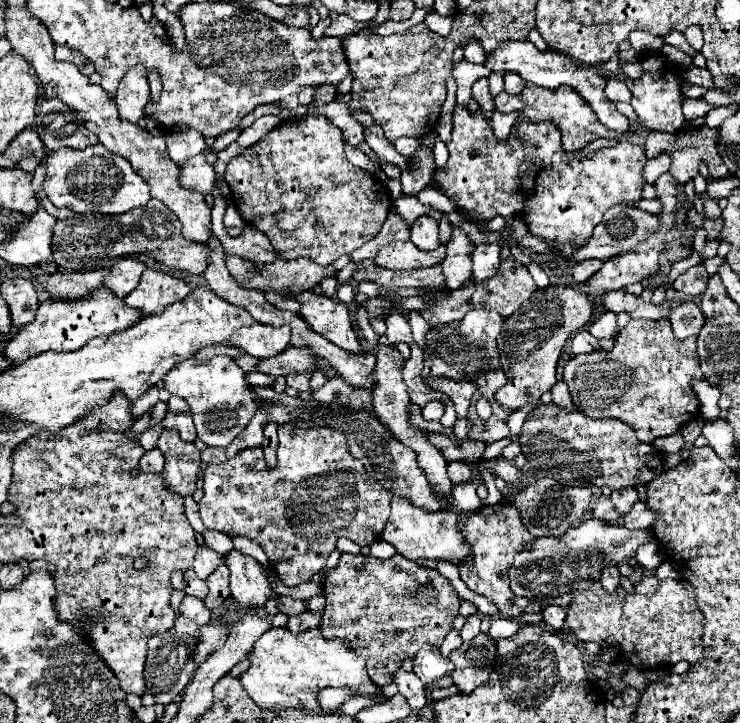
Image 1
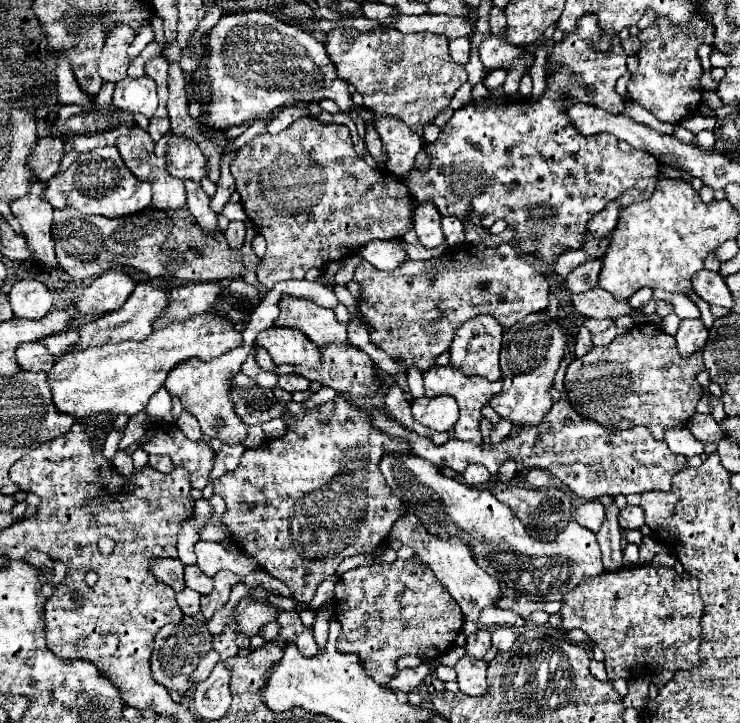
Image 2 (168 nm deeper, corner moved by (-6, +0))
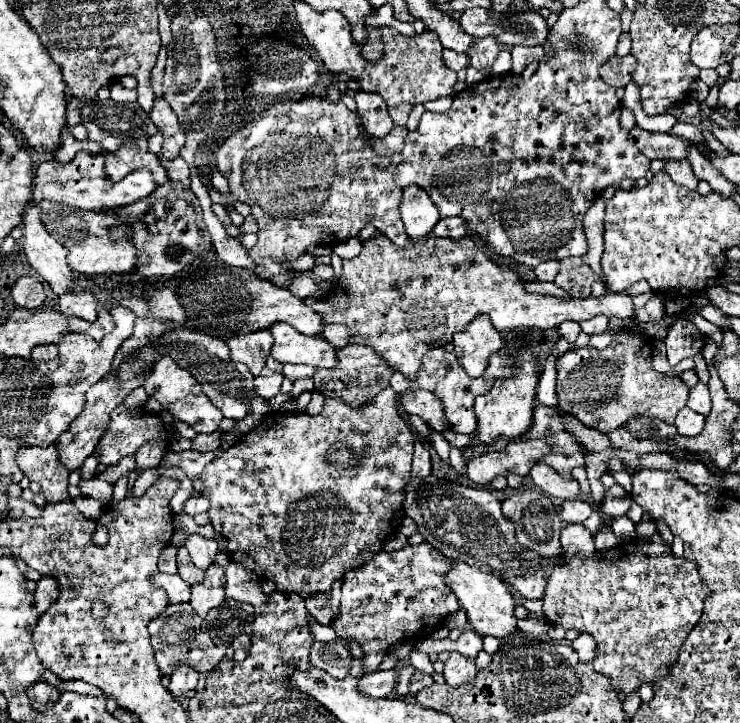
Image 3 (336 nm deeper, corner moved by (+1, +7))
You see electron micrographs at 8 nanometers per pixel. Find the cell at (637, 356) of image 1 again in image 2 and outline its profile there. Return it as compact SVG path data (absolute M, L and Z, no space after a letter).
M636 324L628 332L618 334L608 346L594 346L582 358L570 362L564 378L564 390L572 408L580 416L596 420L604 428L646 426L656 440L662 440L666 428L684 428L690 416L696 412L696 404L704 394L702 386L696 380L696 374L702 368L702 352L682 358L672 336L664 334L654 324Z

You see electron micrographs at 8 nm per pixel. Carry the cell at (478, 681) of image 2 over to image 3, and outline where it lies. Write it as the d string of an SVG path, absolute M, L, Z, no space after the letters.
M451 651L451 657L445 663L445 671L443 671L445 683L449 683L453 687L465 685L465 683L473 683L475 675L477 675L475 661L469 659L469 657L463 657L461 653Z

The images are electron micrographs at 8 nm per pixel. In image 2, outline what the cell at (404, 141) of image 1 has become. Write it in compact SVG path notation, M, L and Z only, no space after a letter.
M374 114L374 126L388 154L386 168L396 176L410 172L414 168L414 158L424 144L422 138L416 132L410 132L410 128L406 128L406 124L394 116Z

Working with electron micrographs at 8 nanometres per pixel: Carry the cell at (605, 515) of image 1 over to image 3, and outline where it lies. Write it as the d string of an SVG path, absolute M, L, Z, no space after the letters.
M573 499L561 505L561 519L565 523L585 523L589 515L591 515L591 505L587 501Z

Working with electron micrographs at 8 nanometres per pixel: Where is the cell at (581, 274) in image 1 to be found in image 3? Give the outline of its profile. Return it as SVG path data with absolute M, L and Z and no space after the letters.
M565 257L561 259L561 269L555 277L555 285L571 293L573 297L589 297L591 295L591 283L597 281L597 275L589 265L583 263L581 257Z

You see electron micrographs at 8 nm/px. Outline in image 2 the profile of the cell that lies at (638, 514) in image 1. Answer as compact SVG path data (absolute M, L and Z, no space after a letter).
M626 506L620 510L618 522L622 528L640 528L644 524L644 512L640 506Z

